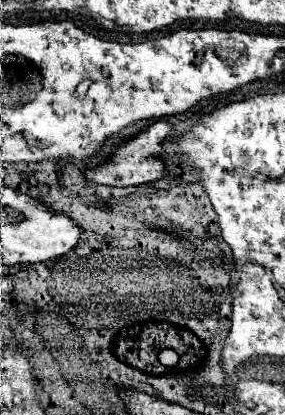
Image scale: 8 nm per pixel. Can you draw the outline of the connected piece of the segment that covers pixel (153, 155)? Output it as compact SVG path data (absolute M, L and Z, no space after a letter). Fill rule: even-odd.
M158 120L146 130L138 132L134 138L126 140L122 146L118 146L110 156L110 160L100 162L96 168L86 168L84 178L104 186L138 186L138 184L160 180L164 176L164 162L160 160L162 142L168 140L170 136L172 136L172 126L164 120Z

